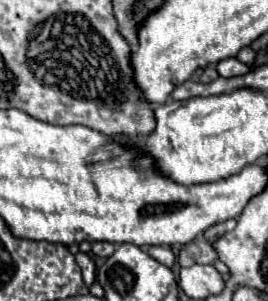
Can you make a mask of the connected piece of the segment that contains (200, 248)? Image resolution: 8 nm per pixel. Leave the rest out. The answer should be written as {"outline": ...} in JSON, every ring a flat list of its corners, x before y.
{"outline":[[199,235,199,237,195,237,195,241,183,245,177,255,177,261,181,267,191,267,193,263,213,263,215,259,217,259,217,253,203,235]]}

